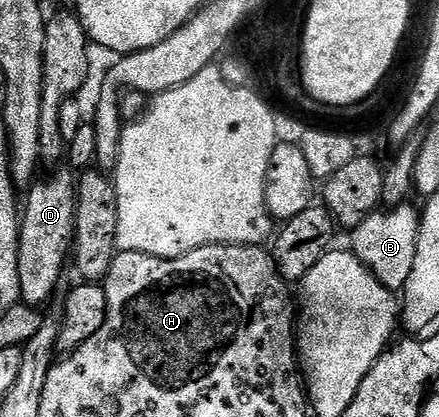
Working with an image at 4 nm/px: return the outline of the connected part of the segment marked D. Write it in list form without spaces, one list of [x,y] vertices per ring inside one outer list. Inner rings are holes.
[[[60,170],[49,178],[41,177],[33,181],[26,190],[28,199],[25,202],[23,199],[22,202],[18,280],[20,299],[27,306],[41,307],[55,292],[64,264],[73,253],[73,241],[76,237],[77,179],[73,171],[68,170]]]

